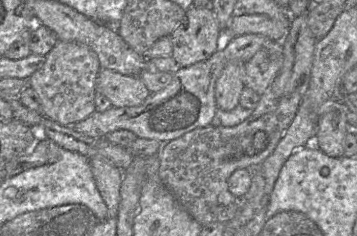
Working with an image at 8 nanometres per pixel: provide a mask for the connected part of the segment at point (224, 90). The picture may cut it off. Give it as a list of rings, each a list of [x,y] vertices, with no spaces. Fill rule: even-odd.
[[[229,62],[216,81],[215,100],[219,109],[230,111],[239,105],[244,85],[244,62]]]

